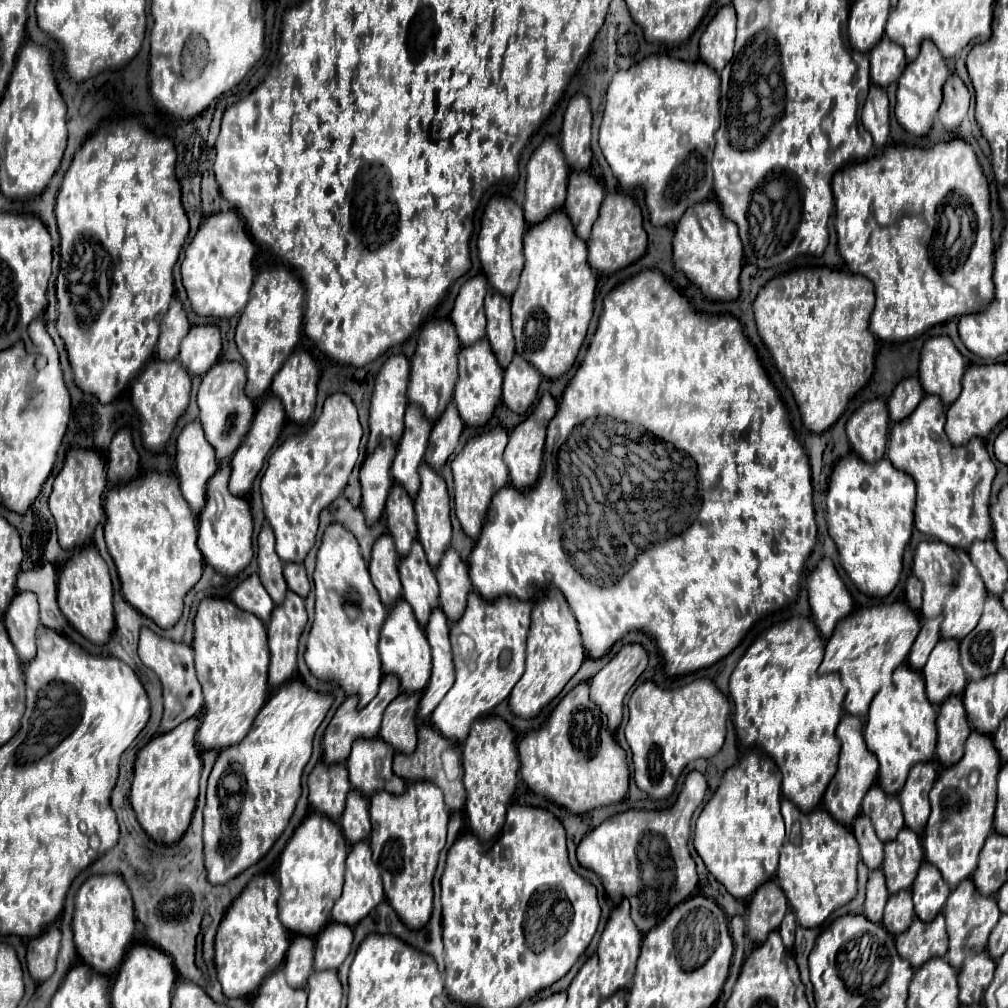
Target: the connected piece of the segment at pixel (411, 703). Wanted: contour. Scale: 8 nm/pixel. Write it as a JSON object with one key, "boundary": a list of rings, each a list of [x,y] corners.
{"boundary":[[[400,693],[384,711],[378,737],[396,753],[410,755],[416,749],[416,709],[420,693]]]}

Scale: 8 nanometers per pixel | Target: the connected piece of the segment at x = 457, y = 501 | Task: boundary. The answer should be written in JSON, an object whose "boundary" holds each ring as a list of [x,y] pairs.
{"boundary":[[[496,427],[486,435],[478,435],[466,443],[466,447],[454,457],[452,473],[454,473],[454,509],[456,517],[464,529],[464,533],[476,541],[484,527],[484,515],[490,507],[492,495],[500,491],[500,487],[508,485],[508,467],[502,459],[504,447],[508,443],[508,431],[504,427]]]}

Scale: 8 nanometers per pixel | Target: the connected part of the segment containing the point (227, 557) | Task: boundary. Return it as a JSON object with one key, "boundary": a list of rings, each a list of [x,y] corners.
{"boundary":[[[220,465],[218,473],[210,479],[208,483],[208,493],[206,493],[206,507],[200,513],[198,519],[198,547],[204,555],[206,565],[210,565],[216,573],[226,575],[226,577],[236,577],[242,573],[254,551],[252,551],[252,513],[250,505],[242,497],[234,497],[228,491],[228,477],[230,477],[230,467]]]}

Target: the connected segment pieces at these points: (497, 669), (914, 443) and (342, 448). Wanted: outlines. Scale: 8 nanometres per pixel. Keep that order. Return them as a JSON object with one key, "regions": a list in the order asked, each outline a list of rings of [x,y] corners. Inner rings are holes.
{"regions":[[[[478,593],[468,595],[468,607],[462,619],[452,623],[450,635],[452,641],[458,635],[468,635],[474,639],[474,653],[470,653],[468,659],[456,659],[456,681],[432,713],[432,727],[436,727],[436,731],[440,731],[440,735],[452,743],[462,745],[468,737],[470,723],[478,717],[490,715],[492,709],[510,695],[512,687],[524,673],[530,611],[532,603],[516,597],[500,597],[490,603]]],[[[924,395],[916,411],[900,423],[892,423],[888,435],[890,463],[908,473],[916,481],[916,519],[920,533],[948,543],[956,549],[968,549],[976,539],[988,539],[992,531],[990,519],[990,487],[996,467],[982,443],[974,437],[964,447],[954,447],[944,433],[944,405],[934,395]]],[[[344,393],[330,395],[318,421],[300,437],[286,439],[268,461],[262,477],[264,515],[276,535],[276,553],[282,563],[302,563],[316,543],[320,513],[346,487],[358,459],[362,427],[352,399]]]]}

